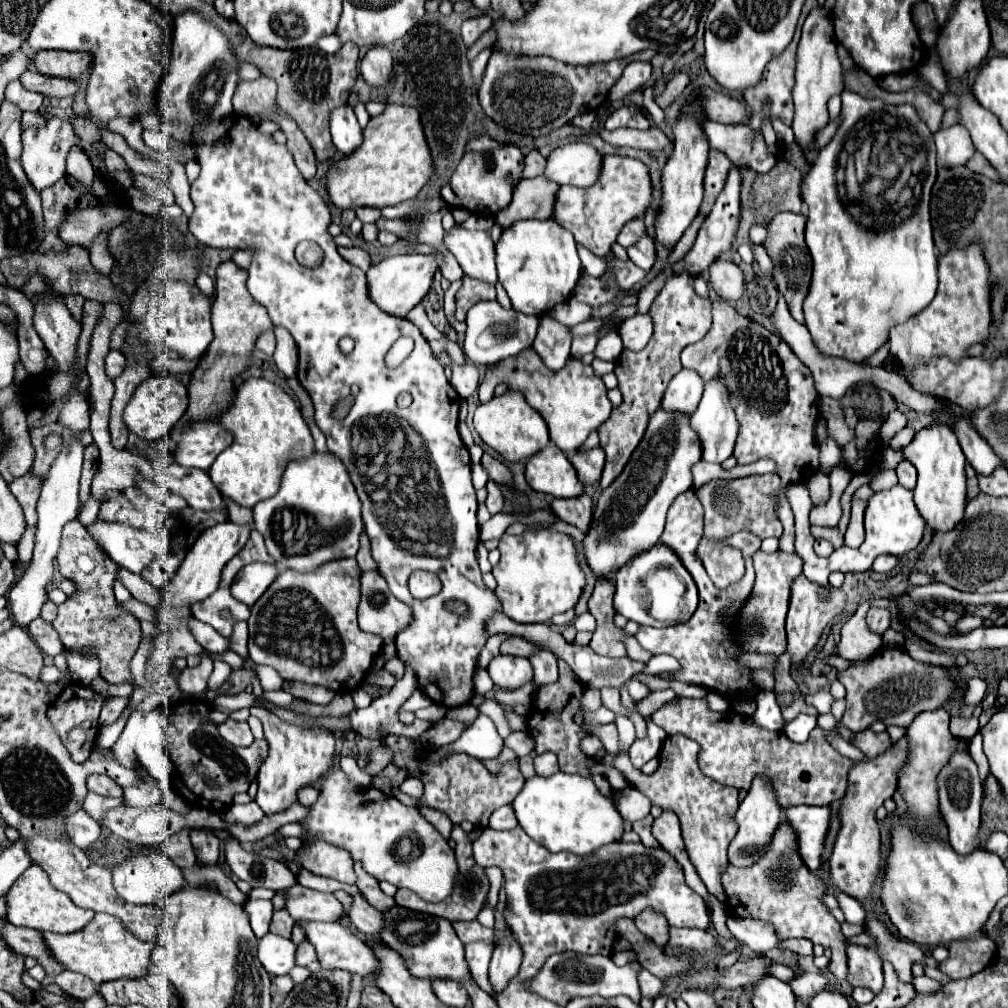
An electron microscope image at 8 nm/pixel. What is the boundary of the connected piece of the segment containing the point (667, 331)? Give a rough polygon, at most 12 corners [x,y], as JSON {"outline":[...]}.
{"outline":[[672,274],[648,314],[654,334],[616,360],[624,402],[598,428],[600,488],[620,476],[660,408],[680,352],[702,340],[712,302]]}

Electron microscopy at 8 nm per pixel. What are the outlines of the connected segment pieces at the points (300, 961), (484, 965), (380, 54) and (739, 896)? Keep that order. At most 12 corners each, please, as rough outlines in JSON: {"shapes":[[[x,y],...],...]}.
{"shapes":[[[308,940],[298,946],[296,964],[318,972],[320,964]],[[466,944],[472,978],[490,996],[488,964],[494,944]],[[374,46],[360,62],[360,74],[372,88],[392,80],[392,56]],[[780,822],[750,868],[726,866],[732,918],[774,926],[832,950],[846,980],[846,938],[822,898],[826,882]]]}

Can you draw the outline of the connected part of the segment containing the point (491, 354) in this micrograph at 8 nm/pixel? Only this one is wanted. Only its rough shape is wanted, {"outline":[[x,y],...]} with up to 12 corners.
{"outline":[[478,302],[464,354],[490,366],[530,348],[538,318]]}

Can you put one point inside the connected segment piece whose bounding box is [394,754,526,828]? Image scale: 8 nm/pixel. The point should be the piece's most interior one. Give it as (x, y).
(459, 786)

